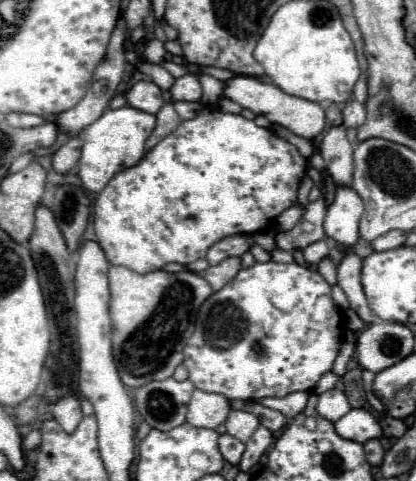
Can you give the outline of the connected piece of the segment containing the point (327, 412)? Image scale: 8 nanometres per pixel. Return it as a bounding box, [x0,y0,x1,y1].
[316,390,350,422]

